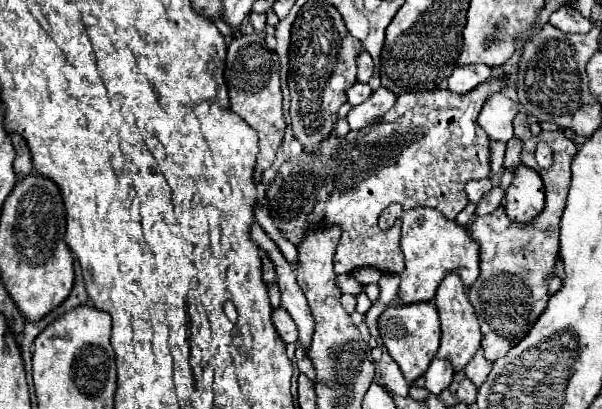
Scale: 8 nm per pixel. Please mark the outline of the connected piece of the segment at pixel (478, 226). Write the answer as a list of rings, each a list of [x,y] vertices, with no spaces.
[[[518,113],[514,119],[514,135],[522,139],[524,151],[522,151],[522,163],[526,167],[538,169],[538,175],[544,181],[546,189],[546,205],[542,213],[530,221],[530,223],[512,223],[505,215],[503,207],[499,207],[486,215],[486,217],[476,217],[470,225],[468,231],[470,235],[480,243],[480,277],[476,283],[470,287],[470,303],[476,309],[480,329],[482,329],[482,351],[484,357],[494,363],[500,357],[504,357],[510,347],[518,345],[534,327],[542,311],[546,309],[546,303],[550,299],[546,279],[556,273],[556,261],[558,261],[558,223],[566,205],[566,195],[572,179],[570,163],[574,155],[578,153],[578,145],[570,139],[566,143],[556,143],[556,137],[552,137],[552,147],[560,149],[554,151],[556,159],[552,169],[544,171],[538,167],[534,159],[534,151],[538,147],[538,139],[532,135],[530,125],[526,121],[524,113]]]

